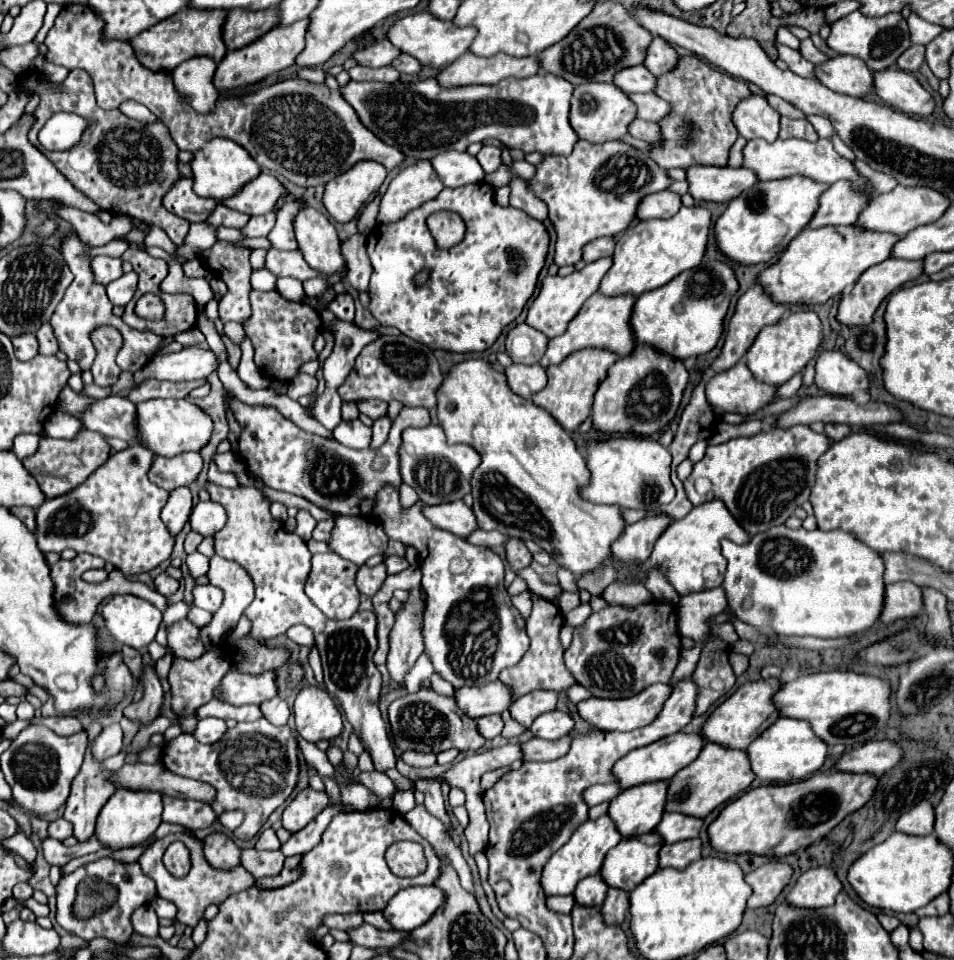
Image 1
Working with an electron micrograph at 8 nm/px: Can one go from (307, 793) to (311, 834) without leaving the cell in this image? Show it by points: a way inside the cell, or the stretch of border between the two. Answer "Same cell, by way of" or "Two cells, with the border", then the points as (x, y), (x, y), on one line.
Two cells, with the border (291, 835), (305, 828), (329, 803)

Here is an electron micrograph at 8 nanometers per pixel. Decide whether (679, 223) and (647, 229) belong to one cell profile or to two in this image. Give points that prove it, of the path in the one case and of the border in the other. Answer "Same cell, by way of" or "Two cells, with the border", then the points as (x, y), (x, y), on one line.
Same cell, by way of (663, 227)

